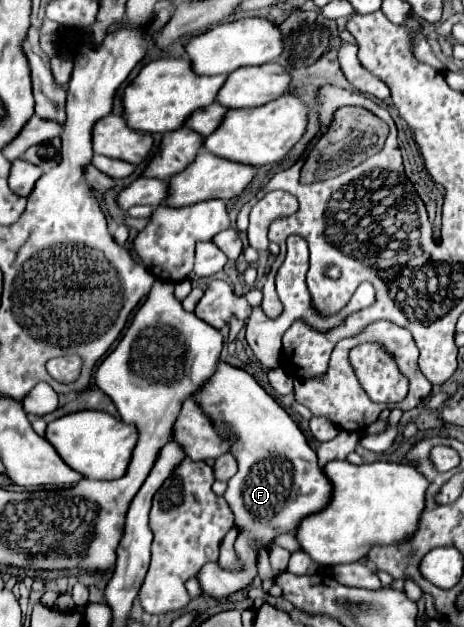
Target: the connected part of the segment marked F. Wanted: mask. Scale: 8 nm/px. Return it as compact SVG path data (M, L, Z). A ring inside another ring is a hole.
M219 360L215 374L193 394L193 400L201 404L205 416L217 424L221 438L233 440L229 452L235 454L239 464L239 472L227 482L229 488L223 498L231 506L235 526L239 528L235 552L241 562L241 570L231 572L221 568L218 562L211 562L203 566L197 576L205 594L221 598L247 588L255 578L253 542L271 546L277 534L293 532L301 516L319 512L329 502L331 484L317 466L317 454L307 444L307 438L293 418L243 368L235 368Z

